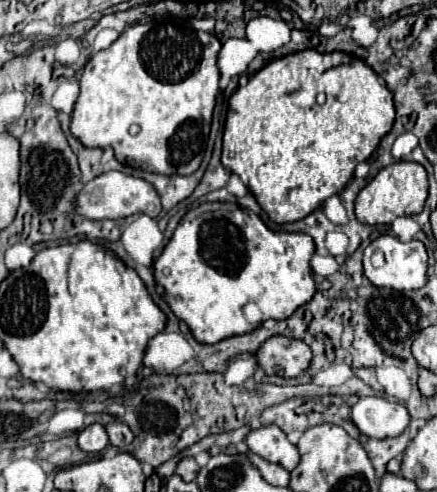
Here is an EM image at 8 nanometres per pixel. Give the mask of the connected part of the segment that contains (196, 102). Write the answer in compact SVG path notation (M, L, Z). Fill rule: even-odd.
M170 17L126 27L108 49L94 53L86 63L80 75L80 97L72 113L72 135L78 137L84 147L112 147L114 153L118 153L116 159L126 165L130 163L130 167L162 175L194 173L204 157L218 93L218 51L220 41L216 35L196 31L188 23ZM132 123L140 125L140 133L134 137L128 133Z

